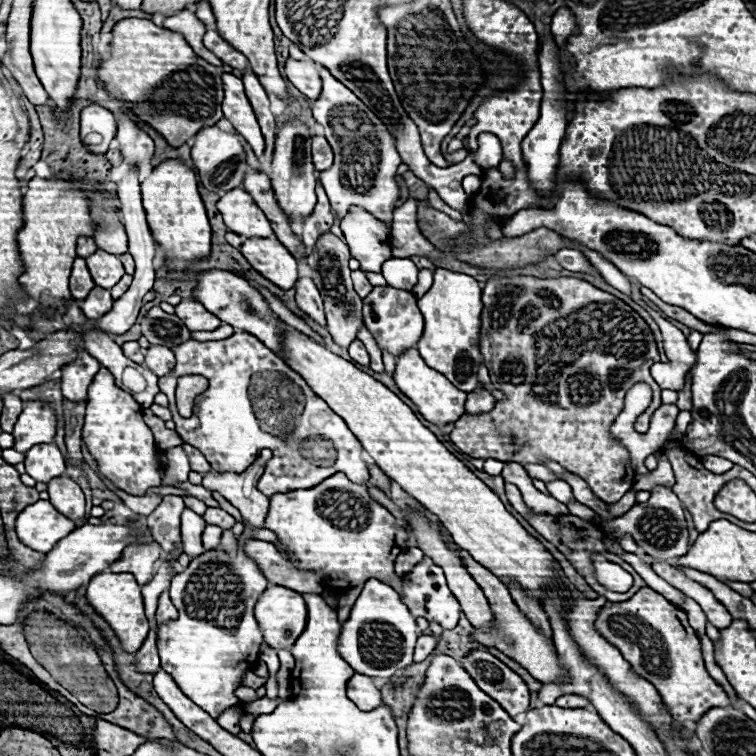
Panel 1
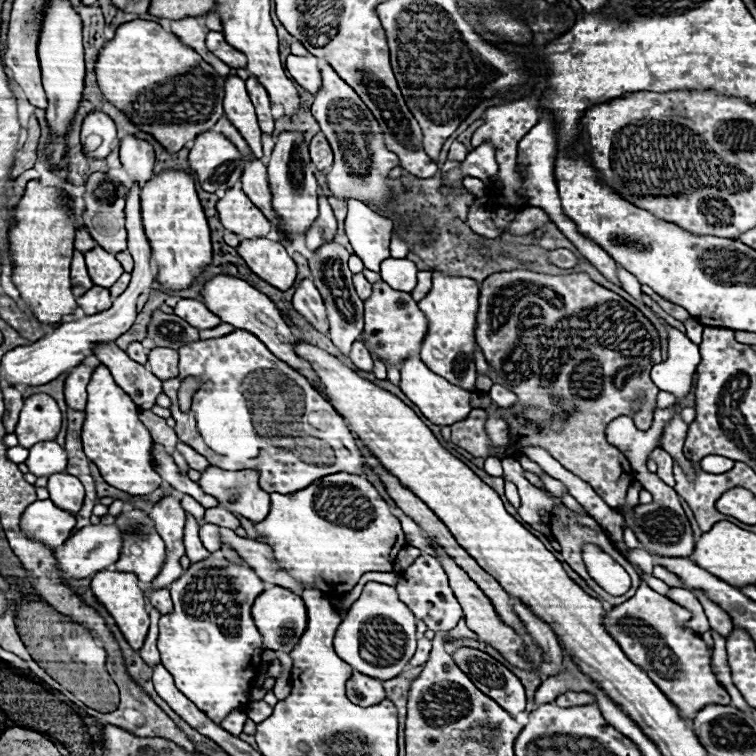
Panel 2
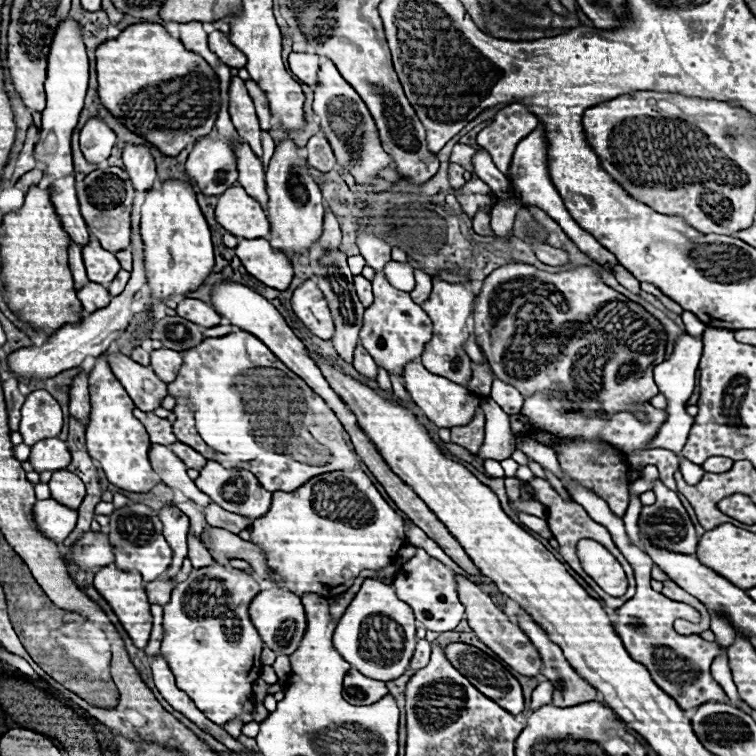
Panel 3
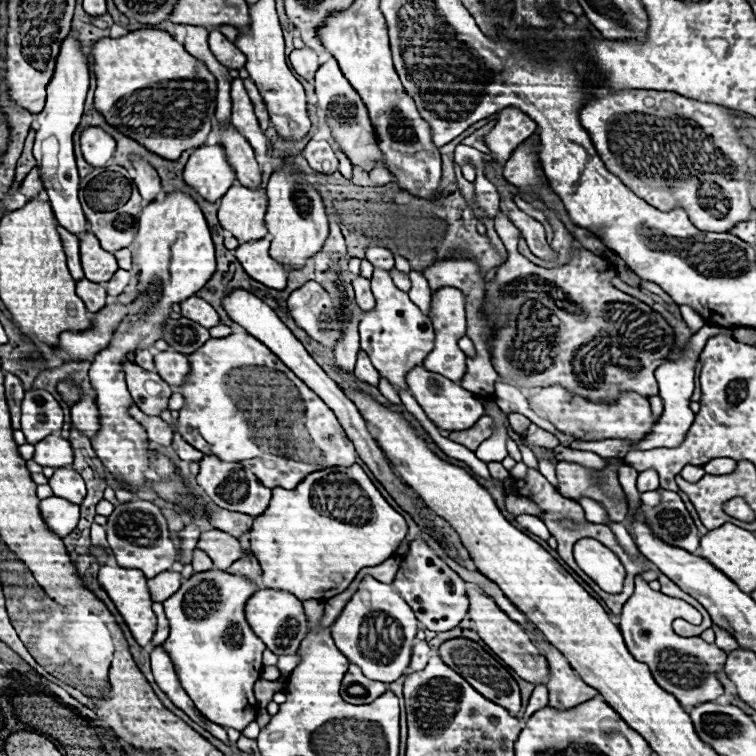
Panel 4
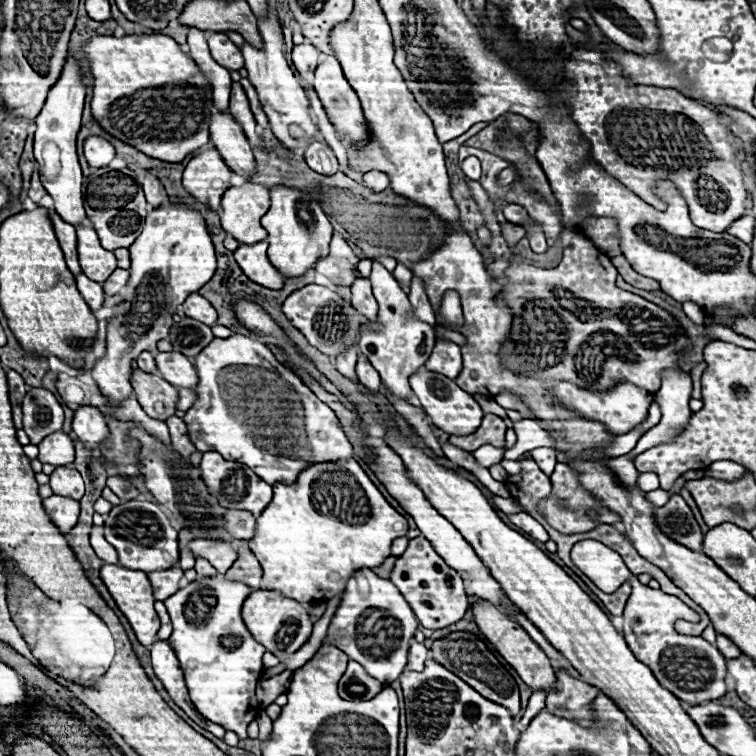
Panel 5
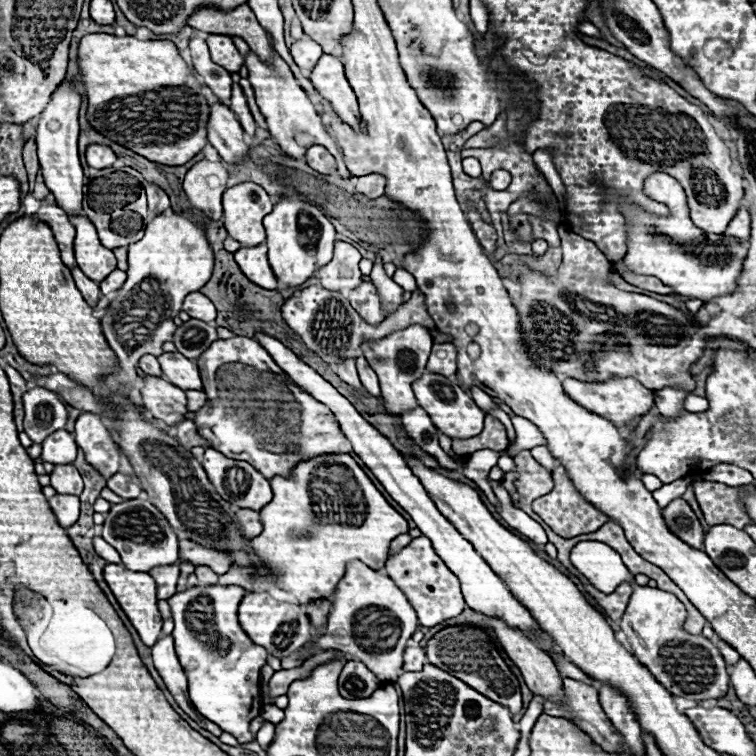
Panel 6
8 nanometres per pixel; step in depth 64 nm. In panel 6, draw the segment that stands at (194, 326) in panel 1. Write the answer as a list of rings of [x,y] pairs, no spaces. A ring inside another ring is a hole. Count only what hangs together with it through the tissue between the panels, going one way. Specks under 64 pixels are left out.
[[[192,292],[186,296],[184,300],[184,306],[182,310],[186,314],[190,314],[190,318],[196,318],[196,320],[206,320],[206,322],[212,322],[216,318],[216,308],[214,304],[200,292]]]

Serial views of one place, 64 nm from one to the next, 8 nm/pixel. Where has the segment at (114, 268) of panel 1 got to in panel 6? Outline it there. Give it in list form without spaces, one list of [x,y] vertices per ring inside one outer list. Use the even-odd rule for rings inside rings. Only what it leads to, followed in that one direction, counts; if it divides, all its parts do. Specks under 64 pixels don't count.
[[[74,216],[70,220],[76,228],[76,240],[74,240],[74,250],[76,250],[76,262],[78,268],[94,282],[102,282],[114,268],[116,268],[116,258],[112,250],[104,248],[96,236],[96,228],[86,216]]]

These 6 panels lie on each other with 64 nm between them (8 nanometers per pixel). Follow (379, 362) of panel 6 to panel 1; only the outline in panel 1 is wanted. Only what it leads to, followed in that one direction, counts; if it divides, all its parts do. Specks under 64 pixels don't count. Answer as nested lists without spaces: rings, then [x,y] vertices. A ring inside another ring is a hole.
[[[376,286],[364,298],[364,324],[372,332],[376,344],[394,356],[408,350],[410,346],[416,346],[416,340],[422,336],[424,330],[424,318],[416,306],[416,296],[408,290],[398,290],[390,286]],[[414,312],[416,316],[412,316]]]

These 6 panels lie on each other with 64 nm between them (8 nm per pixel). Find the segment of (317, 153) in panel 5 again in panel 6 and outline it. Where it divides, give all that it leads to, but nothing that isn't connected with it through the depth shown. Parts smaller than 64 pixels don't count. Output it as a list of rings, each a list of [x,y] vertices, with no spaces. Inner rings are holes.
[[[310,146],[306,150],[306,162],[312,170],[320,174],[334,174],[336,172],[336,160],[324,146]]]

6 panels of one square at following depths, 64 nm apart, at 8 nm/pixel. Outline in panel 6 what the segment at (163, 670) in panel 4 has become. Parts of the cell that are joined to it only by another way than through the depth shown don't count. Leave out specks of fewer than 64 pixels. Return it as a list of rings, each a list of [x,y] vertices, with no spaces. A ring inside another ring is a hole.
[[[162,636],[154,646],[152,646],[152,658],[154,658],[154,666],[158,670],[158,674],[162,676],[166,688],[172,692],[174,700],[178,702],[178,706],[194,720],[198,722],[204,730],[212,732],[214,736],[220,736],[222,730],[212,724],[210,720],[204,720],[204,716],[200,716],[194,706],[190,704],[190,698],[188,698],[188,684],[186,684],[186,676],[184,676],[184,670],[178,662],[178,656],[174,652],[174,640],[172,636]]]

